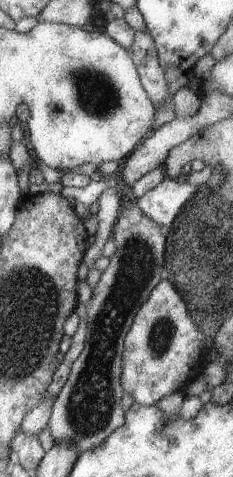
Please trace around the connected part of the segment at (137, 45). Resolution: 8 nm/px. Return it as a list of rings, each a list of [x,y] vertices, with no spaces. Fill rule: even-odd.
[[[135,30],[129,52],[155,110],[159,109],[167,95],[166,77],[161,70],[155,40],[148,30]]]

